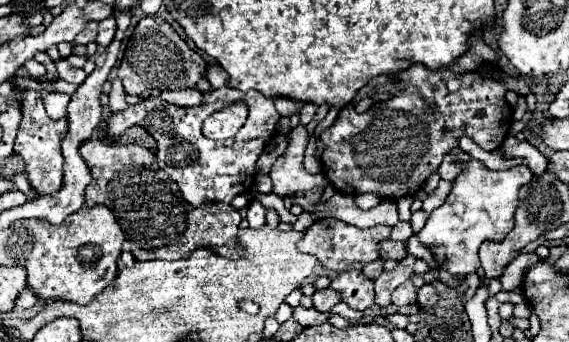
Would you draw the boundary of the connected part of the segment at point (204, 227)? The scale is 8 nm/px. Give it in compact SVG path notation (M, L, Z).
M92 137L80 145L80 155L92 173L92 181L86 187L86 205L92 207L102 203L114 213L130 241L130 251L138 261L180 259L198 247L212 247L224 257L242 255L242 251L236 251L240 213L228 203L202 207L188 205L176 181L158 167L156 155L150 149L136 143L104 143L102 139Z

